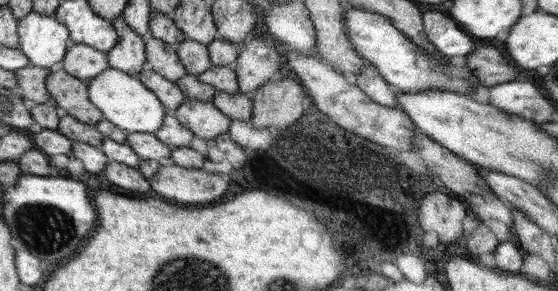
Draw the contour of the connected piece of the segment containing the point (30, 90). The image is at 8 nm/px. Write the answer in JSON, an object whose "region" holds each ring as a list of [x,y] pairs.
{"region":[[[28,66],[17,69],[17,82],[20,87],[20,94],[23,99],[29,99],[34,103],[46,104],[50,107],[56,107],[57,103],[46,89],[46,78],[50,73],[50,68]]]}

